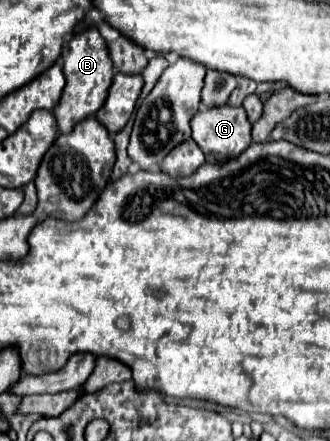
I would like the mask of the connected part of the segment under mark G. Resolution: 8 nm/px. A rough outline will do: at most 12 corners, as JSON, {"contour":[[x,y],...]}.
{"contour":[[202,108],[190,120],[206,156],[236,158],[252,144],[242,108]]}

